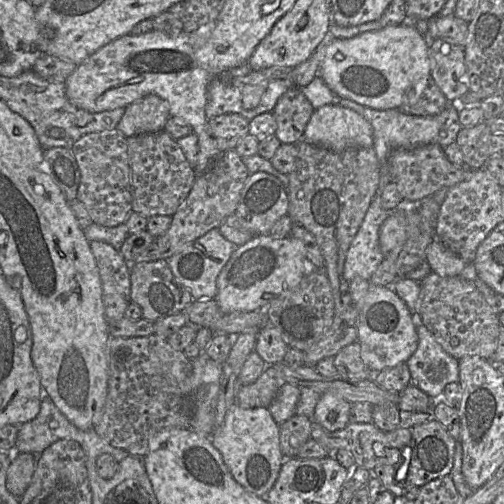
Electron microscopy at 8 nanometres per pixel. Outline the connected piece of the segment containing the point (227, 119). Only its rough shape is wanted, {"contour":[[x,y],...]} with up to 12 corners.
{"contour":[[227,113],[208,121],[224,152],[249,134],[250,121]]}

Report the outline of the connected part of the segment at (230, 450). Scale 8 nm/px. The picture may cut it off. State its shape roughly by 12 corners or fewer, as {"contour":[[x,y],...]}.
{"contour":[[235,403],[210,437],[235,481],[258,497],[283,465],[268,408]]}

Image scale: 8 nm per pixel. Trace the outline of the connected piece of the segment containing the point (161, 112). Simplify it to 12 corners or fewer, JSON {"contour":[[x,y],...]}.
{"contour":[[147,95],[125,108],[126,138],[164,130],[169,103]]}

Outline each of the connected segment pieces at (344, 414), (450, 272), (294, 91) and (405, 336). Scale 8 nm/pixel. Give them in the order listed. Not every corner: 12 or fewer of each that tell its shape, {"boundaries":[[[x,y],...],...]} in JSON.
{"boundaries":[[[323,393],[312,421],[334,432],[350,423],[351,403]],[[437,239],[426,262],[442,277],[460,276],[467,264]],[[299,87],[288,89],[273,115],[275,136],[295,144],[314,108]],[[355,277],[357,341],[376,373],[418,346],[415,315],[392,287]]]}

